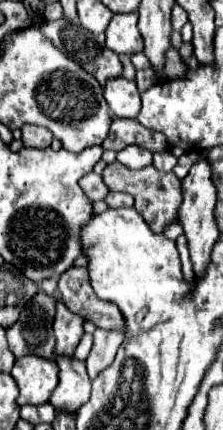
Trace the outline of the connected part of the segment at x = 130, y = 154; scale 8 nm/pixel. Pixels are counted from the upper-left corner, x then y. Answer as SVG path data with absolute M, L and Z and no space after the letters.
M139 145L125 147L123 151L117 153L117 161L123 163L125 167L129 167L129 169L139 169L139 167L151 165L151 157L153 157L153 153L143 149L143 147L139 147Z

